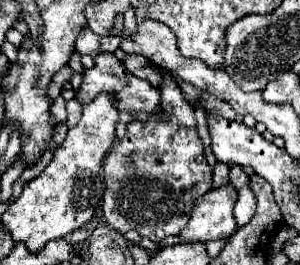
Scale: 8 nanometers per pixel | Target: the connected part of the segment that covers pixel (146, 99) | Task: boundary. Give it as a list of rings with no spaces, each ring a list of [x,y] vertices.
[[[103,52],[95,58],[95,68],[91,70],[85,70],[83,72],[83,84],[81,88],[75,92],[75,100],[79,104],[87,104],[91,102],[91,98],[95,98],[99,92],[113,92],[117,96],[117,106],[121,110],[127,110],[127,112],[145,112],[149,116],[155,116],[155,114],[161,114],[159,110],[159,92],[155,86],[151,86],[151,82],[147,80],[141,80],[133,74],[125,74],[119,58],[111,52]]]

